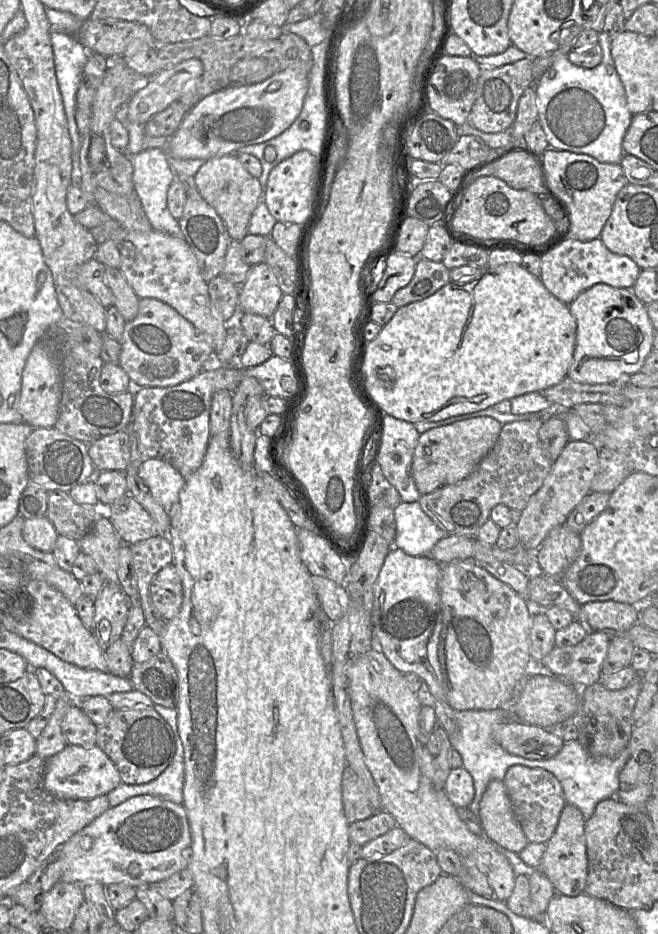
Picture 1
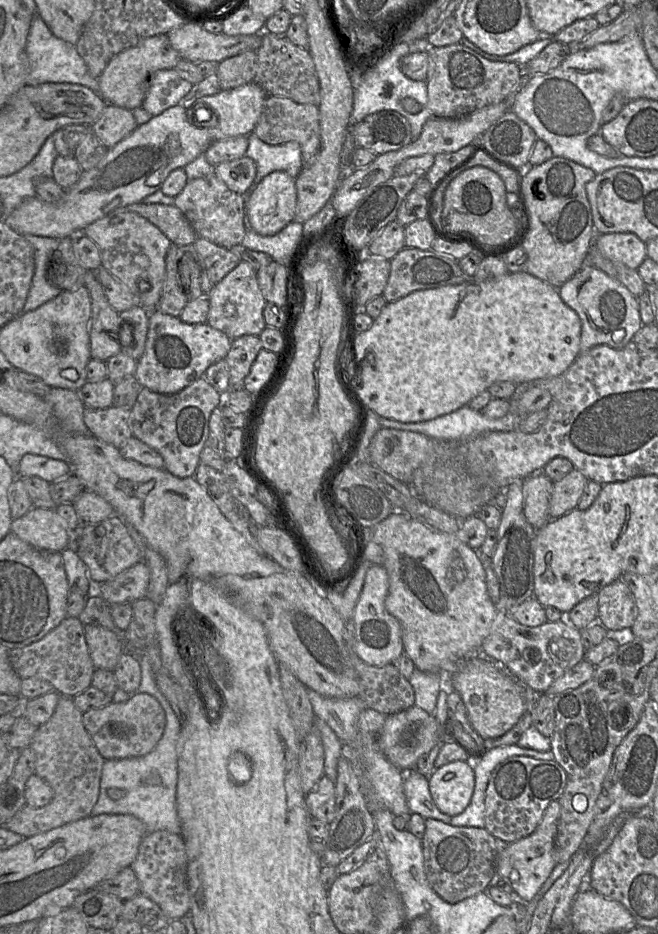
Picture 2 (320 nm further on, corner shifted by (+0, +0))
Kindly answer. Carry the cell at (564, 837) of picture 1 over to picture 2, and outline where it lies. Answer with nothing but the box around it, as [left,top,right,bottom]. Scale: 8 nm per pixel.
[496,800,560,902]

